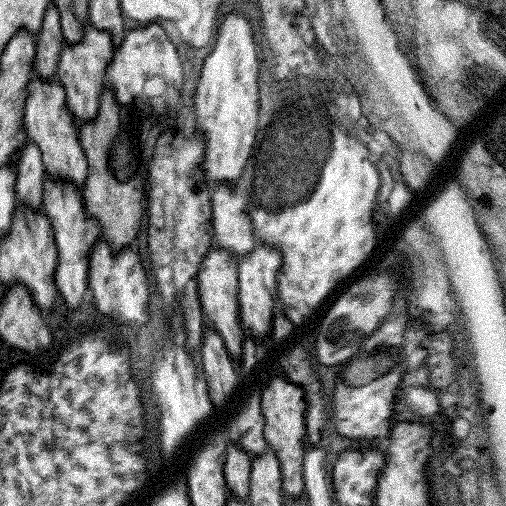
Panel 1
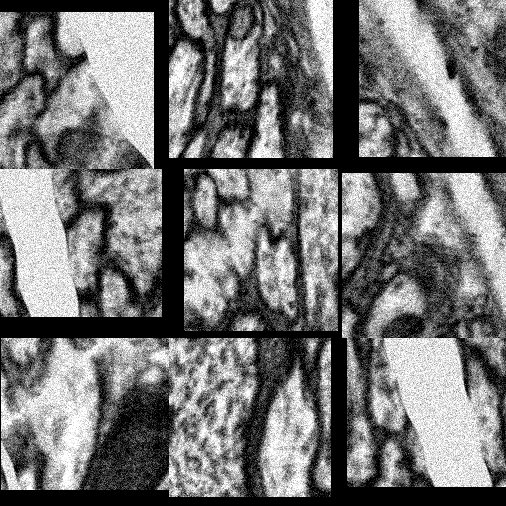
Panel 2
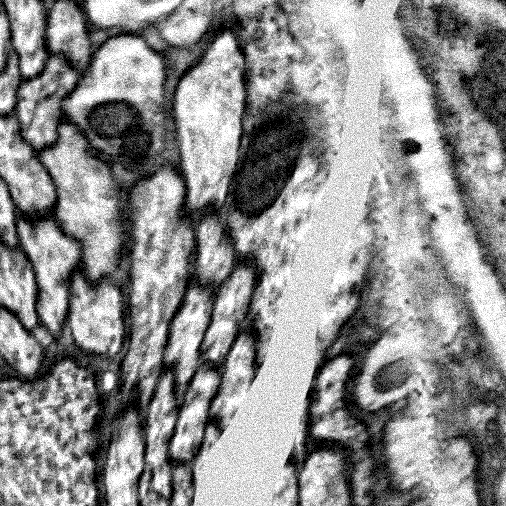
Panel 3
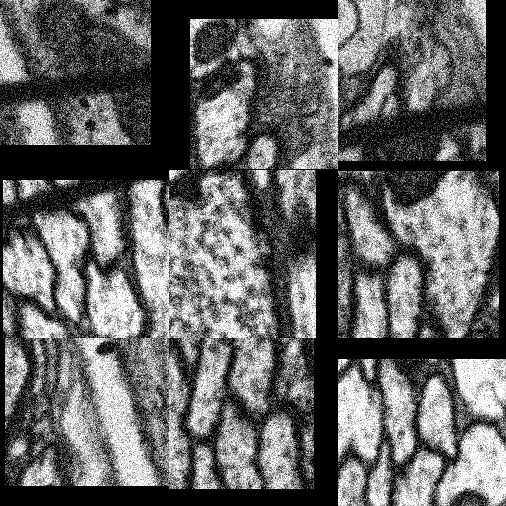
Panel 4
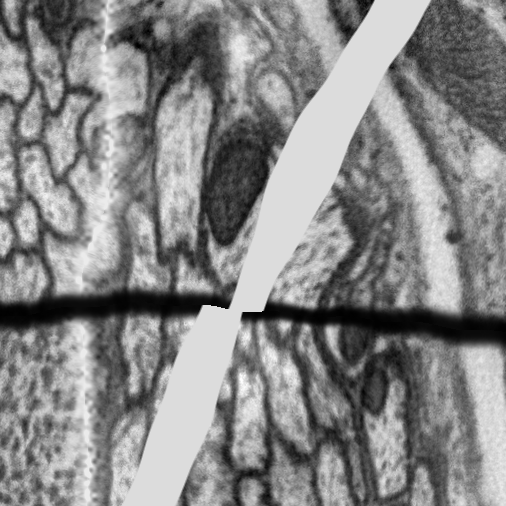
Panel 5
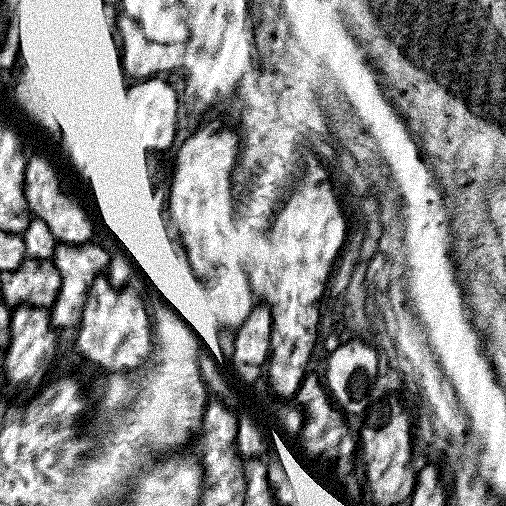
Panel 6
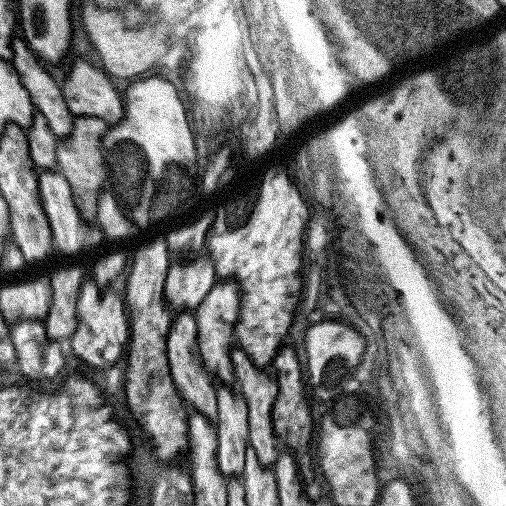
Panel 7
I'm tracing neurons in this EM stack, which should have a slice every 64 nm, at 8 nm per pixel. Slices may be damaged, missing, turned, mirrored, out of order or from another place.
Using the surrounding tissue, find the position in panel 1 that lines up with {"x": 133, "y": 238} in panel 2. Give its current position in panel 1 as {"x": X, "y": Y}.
{"x": 305, "y": 295}

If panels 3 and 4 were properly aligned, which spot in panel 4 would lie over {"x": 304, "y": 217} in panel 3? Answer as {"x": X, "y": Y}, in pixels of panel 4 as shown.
{"x": 470, "y": 208}

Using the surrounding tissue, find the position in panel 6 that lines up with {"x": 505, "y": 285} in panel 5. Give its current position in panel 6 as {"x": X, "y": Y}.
{"x": 502, "y": 244}

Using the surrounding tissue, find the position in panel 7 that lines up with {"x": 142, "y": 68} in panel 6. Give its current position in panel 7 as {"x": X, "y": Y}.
{"x": 127, "y": 65}

